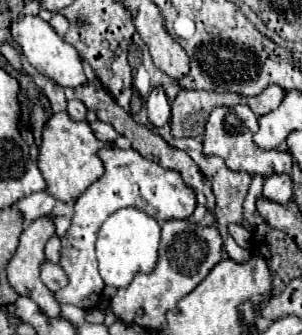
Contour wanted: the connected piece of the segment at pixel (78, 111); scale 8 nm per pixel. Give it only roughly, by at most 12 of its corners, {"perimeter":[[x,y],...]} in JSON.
{"perimeter":[[78,99],[68,101],[71,120],[85,120],[87,108]]}

